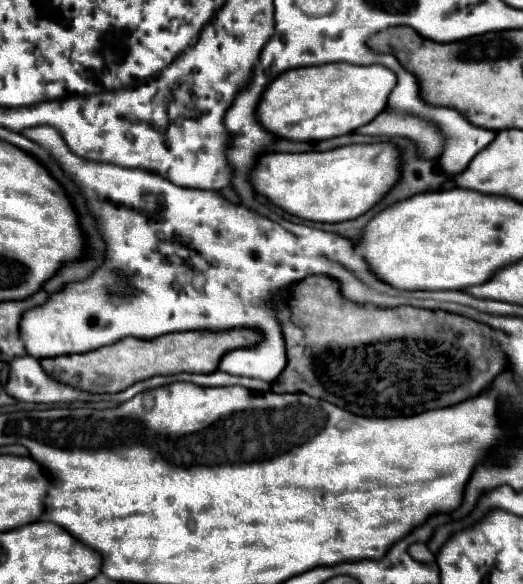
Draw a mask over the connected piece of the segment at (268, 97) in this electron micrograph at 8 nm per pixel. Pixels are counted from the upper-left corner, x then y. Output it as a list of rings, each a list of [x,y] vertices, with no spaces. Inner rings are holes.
[[[325,64],[287,70],[261,94],[257,120],[273,136],[291,142],[319,142],[355,132],[385,110],[385,98],[393,90],[395,74],[385,66]]]

